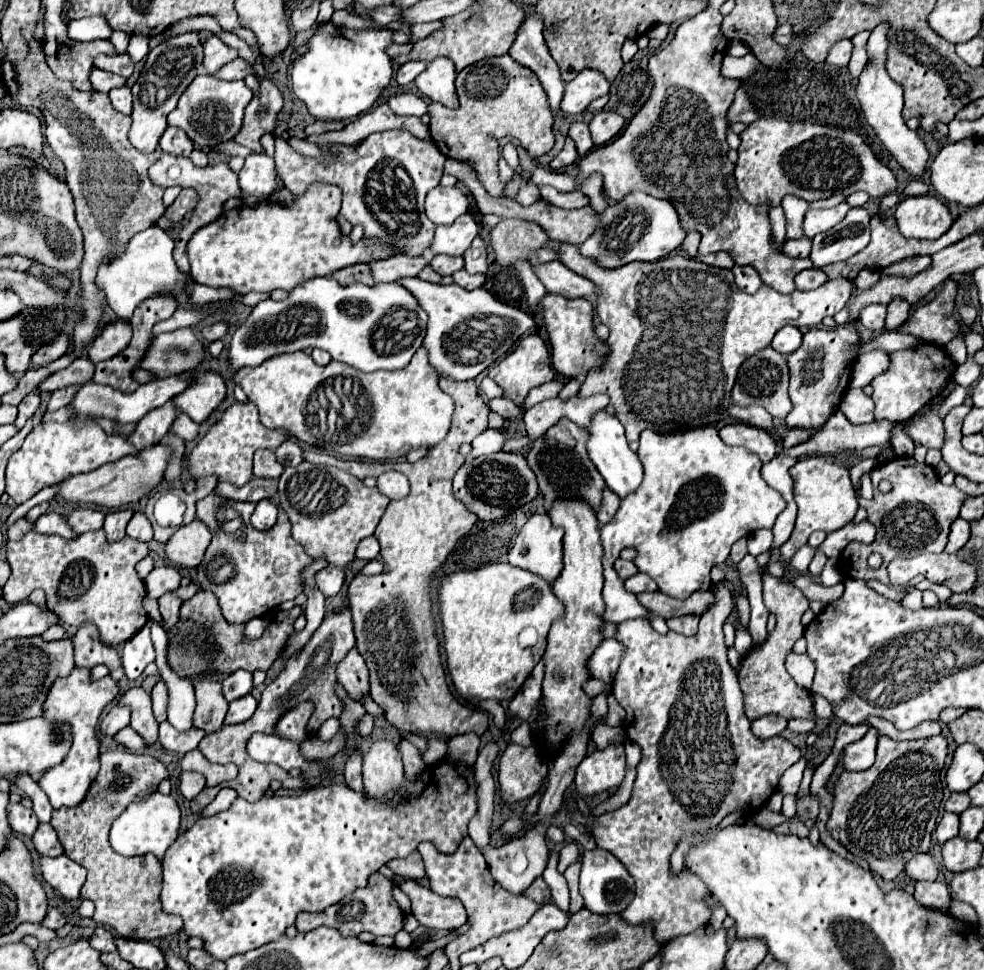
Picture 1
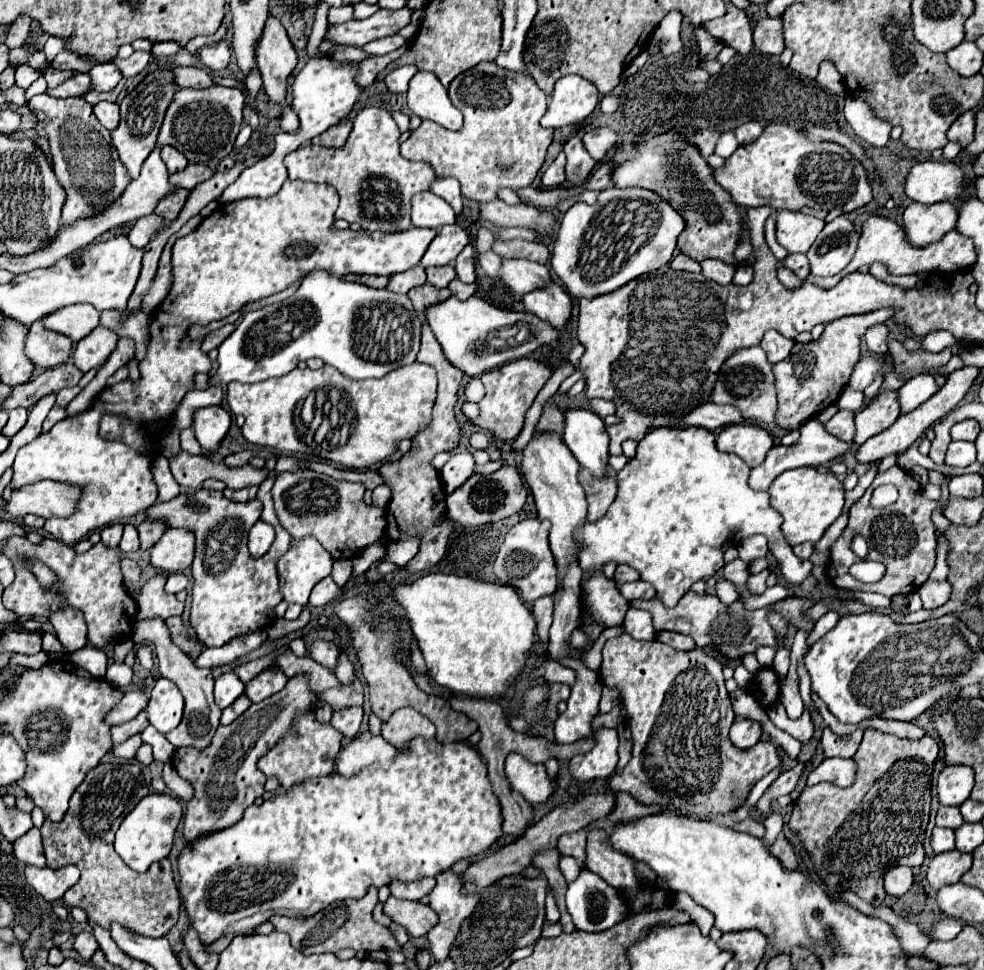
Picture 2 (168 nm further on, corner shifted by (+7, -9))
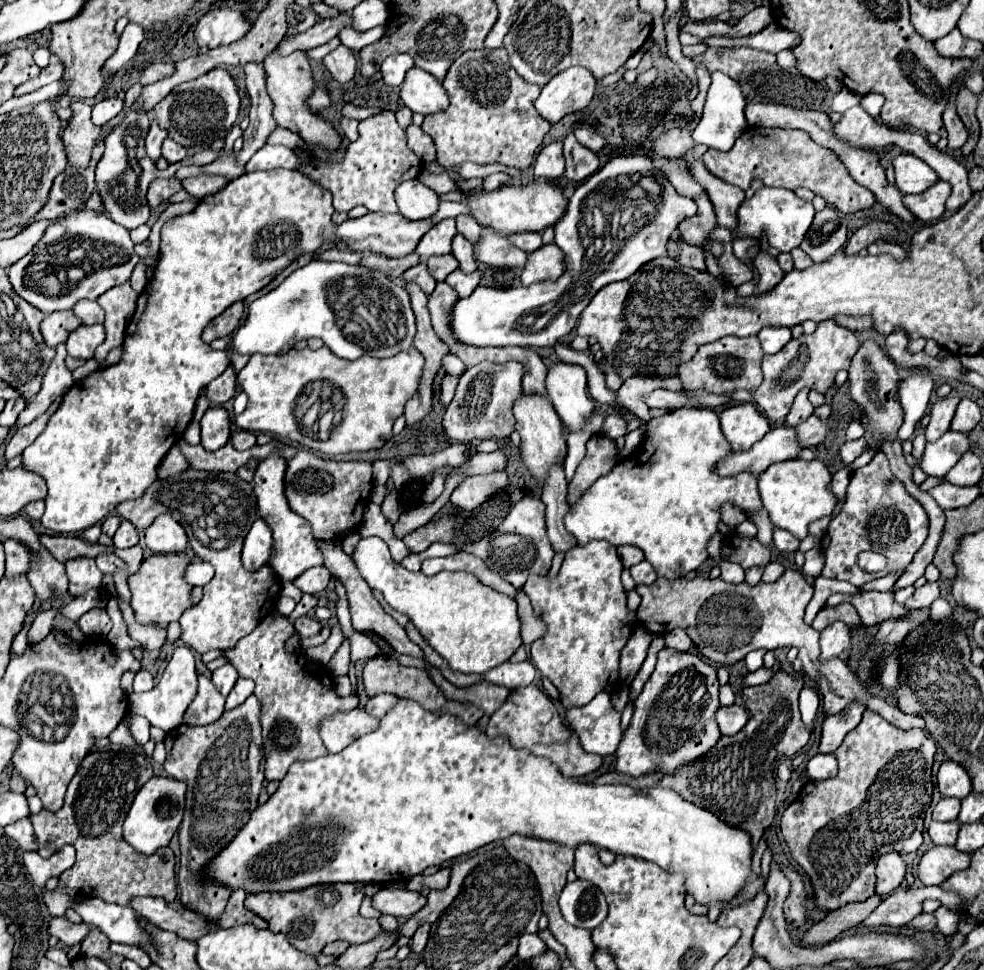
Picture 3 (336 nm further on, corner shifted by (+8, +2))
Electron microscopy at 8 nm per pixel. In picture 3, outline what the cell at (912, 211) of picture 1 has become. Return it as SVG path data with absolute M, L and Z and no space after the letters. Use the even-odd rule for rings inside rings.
M939 180L939 184L931 186L929 190L921 192L921 194L905 194L903 196L903 204L911 210L911 214L925 222L925 224L933 224L937 222L943 212L945 212L945 202L951 196L951 186L943 180Z

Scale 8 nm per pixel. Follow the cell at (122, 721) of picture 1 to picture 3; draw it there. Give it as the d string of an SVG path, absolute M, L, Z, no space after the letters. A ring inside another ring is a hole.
M141 670L141 672L135 674L135 680L133 680L133 692L147 692L147 690L151 690L153 686L155 686L155 684L153 684L153 676L151 676L149 672Z

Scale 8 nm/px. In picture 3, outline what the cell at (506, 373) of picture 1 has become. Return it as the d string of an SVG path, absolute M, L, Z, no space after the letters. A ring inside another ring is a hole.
M485 360L469 368L459 378L457 394L445 410L445 418L443 418L445 434L461 442L487 440L487 438L495 438L495 440L509 438L511 432L515 432L513 404L519 396L523 396L523 390L521 390L523 374L525 374L523 364L515 360L509 360L503 364L493 364Z

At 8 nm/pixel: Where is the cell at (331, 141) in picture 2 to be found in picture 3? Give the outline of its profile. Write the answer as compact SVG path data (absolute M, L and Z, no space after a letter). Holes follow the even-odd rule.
M341 116L339 118L339 130L343 132L343 136L349 142L355 142L357 140L357 136L359 136L357 126L359 126L359 120L355 120L355 118L347 118L347 116Z

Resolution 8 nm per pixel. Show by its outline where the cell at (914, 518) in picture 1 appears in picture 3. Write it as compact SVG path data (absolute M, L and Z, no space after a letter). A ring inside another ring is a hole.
M879 450L867 466L851 474L845 506L837 514L837 518L831 520L821 540L821 550L825 556L825 568L823 568L825 578L847 580L853 586L863 586L865 582L887 576L887 574L901 576L911 564L915 552L923 546L927 538L929 518L923 506L915 498L911 498L905 486L889 472L891 470L887 466L887 456L883 454L883 450ZM887 480L891 480L889 486L887 486ZM861 550L873 550L873 552L885 554L887 568L877 574L867 574L859 570L857 554Z

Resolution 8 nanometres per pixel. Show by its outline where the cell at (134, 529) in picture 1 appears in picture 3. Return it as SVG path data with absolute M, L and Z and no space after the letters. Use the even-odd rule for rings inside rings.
M121 520L121 526L117 528L117 532L113 536L113 544L117 548L129 548L129 546L135 546L137 542L139 542L139 536L137 536L135 526L127 520Z

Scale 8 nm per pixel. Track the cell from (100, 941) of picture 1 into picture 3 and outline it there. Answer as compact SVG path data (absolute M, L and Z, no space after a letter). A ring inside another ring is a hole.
M61 916L59 918L51 918L51 922L49 922L49 934L57 936L69 948L75 946L75 944L81 944L89 930L91 930L91 926L87 926L87 922L71 924Z

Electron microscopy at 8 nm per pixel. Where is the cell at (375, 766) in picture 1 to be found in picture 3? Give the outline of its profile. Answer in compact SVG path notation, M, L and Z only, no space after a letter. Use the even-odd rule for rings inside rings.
M355 708L347 714L335 714L321 722L321 740L329 754L341 752L347 744L355 742L359 736L365 736L379 728L379 720L369 716L363 708Z

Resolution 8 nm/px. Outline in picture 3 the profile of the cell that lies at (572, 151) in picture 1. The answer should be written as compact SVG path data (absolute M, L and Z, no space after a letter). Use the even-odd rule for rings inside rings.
M553 142L549 146L545 146L535 164L535 178L547 178L547 180L557 180L563 176L565 172L565 158L563 158L563 144L561 142Z

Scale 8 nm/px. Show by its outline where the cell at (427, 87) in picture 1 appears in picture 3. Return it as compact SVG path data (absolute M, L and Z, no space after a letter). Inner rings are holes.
M417 66L407 72L401 84L401 100L411 112L419 114L435 114L449 108L449 96L443 84Z

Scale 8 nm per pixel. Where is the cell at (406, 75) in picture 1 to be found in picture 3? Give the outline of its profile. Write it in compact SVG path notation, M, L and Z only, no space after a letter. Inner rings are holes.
M395 54L395 56L389 56L383 66L381 66L381 74L383 74L383 80L385 84L389 86L401 86L403 80L405 80L405 74L407 70L413 66L413 58L409 54Z

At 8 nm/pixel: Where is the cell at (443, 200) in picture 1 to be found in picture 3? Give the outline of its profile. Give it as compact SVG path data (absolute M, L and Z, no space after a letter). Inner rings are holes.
M417 178L407 180L397 188L395 200L397 200L399 212L409 220L429 218L439 208L439 194L429 186L421 184Z

